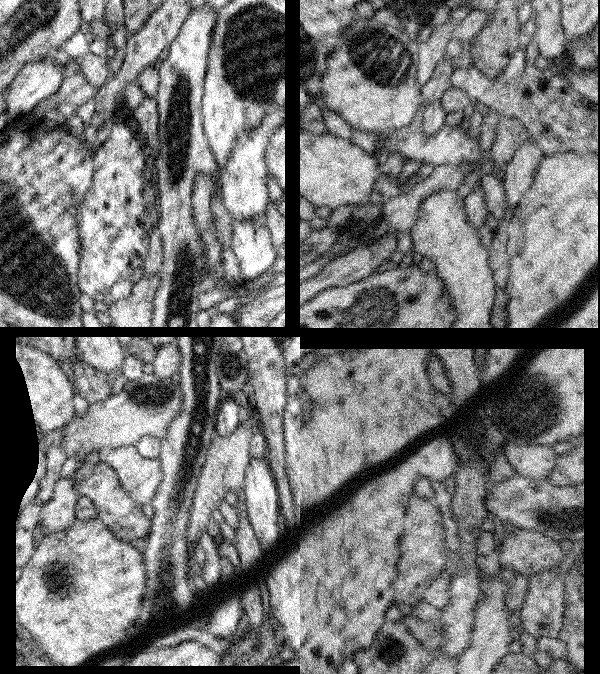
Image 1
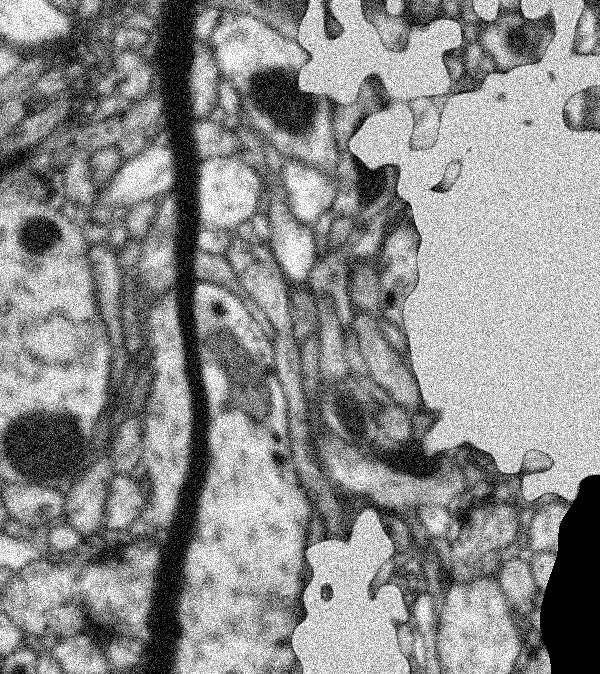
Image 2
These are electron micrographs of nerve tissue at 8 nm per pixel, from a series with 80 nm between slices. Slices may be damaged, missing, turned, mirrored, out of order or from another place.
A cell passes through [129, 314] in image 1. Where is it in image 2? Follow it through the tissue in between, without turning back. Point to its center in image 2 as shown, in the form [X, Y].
[385, 369]

